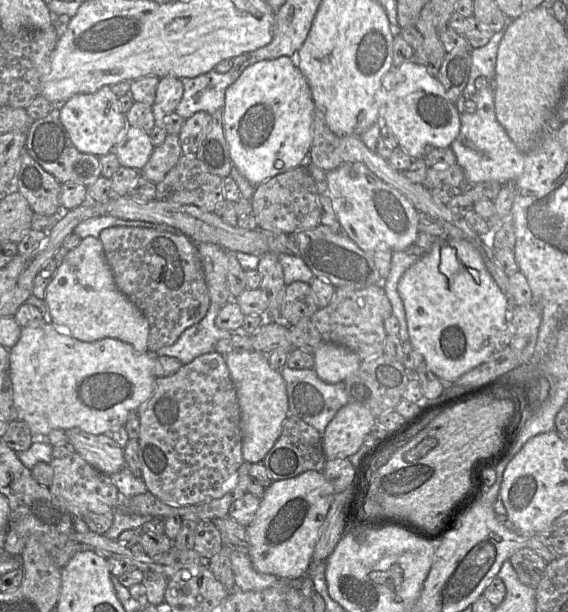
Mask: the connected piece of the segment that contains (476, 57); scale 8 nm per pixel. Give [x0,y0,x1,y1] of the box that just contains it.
[462,19,512,100]

